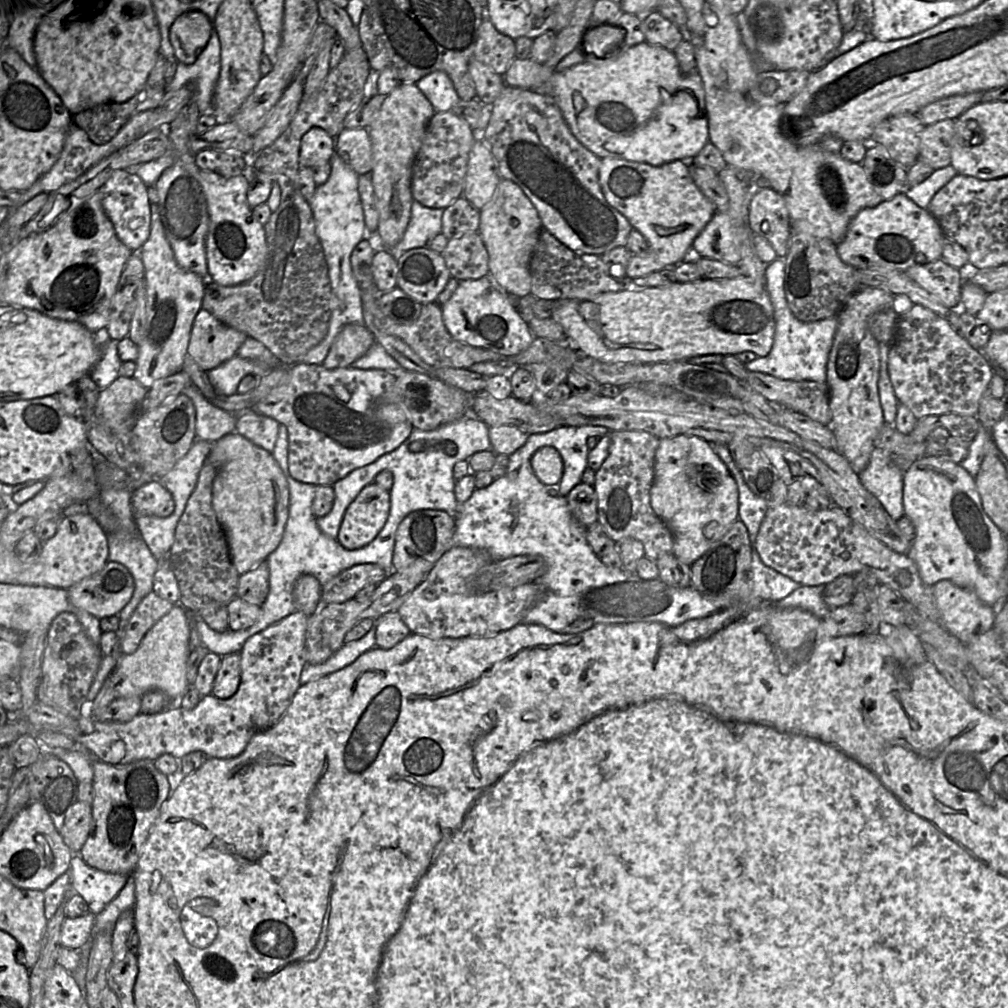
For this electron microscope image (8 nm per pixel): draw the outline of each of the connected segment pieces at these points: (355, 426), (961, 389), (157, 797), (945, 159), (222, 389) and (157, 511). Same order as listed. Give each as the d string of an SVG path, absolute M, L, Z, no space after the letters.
M304 363L289 369L287 381L251 409L286 426L288 467L295 480L333 486L352 471L394 451L410 437L414 427L408 415L396 404L382 403L382 395L396 381L395 373L351 367L328 370L321 364Z
M919 304L901 315L888 353L888 374L899 404L907 406L917 418L930 415L958 414L977 416L980 400L987 391L994 368L982 351L974 349L948 319Z
M94 759L93 770L92 822L88 838L79 855L92 868L107 873L133 875L141 856L143 845L160 814L162 805L173 790L174 781L158 771L154 762L148 759L117 765Z
M944 119L930 125L925 125L921 136L919 155L933 169L951 165L952 138L955 119Z
M235 355L207 373L217 396L231 396L237 393L238 384L244 376L261 378L271 370L266 364L258 364Z
M152 480L132 491L130 503L134 517L168 517L174 510L171 493L158 481Z

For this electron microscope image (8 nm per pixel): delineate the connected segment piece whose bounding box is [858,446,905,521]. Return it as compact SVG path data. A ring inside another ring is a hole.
M876 446L868 465L858 476L862 485L880 501L894 521L905 514L903 471L893 463L887 450Z

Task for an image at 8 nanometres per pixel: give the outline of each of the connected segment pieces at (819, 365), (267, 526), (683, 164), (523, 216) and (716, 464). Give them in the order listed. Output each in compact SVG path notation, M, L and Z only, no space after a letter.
M777 257L766 266L765 287L770 297L775 320L772 349L765 357L758 357L743 364L747 371L765 373L781 380L814 381L826 383L826 369L829 353L838 326L836 317L814 322L798 320L788 307L785 296L785 257Z
M237 432L214 442L207 459L217 471L212 507L226 536L232 563L242 575L266 561L282 540L290 507L288 482L272 453Z
M602 158L599 166L599 183L608 204L618 210L649 244L646 252L631 255L626 267L626 277L630 279L643 277L665 268L672 268L688 259L692 255L693 241L716 212L714 204L694 183L688 161L675 160L662 166L652 166L625 159Z
M502 178L491 202L480 210L478 233L488 252L490 274L514 298L531 294L529 264L542 229L538 212L523 190Z
M697 436L660 439L654 459L650 505L673 534L674 555L691 566L738 519L738 488L712 445Z

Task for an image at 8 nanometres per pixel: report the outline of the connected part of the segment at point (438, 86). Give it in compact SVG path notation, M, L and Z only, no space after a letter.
M443 71L432 72L415 85L430 101L436 113L450 111L459 101L451 79Z

